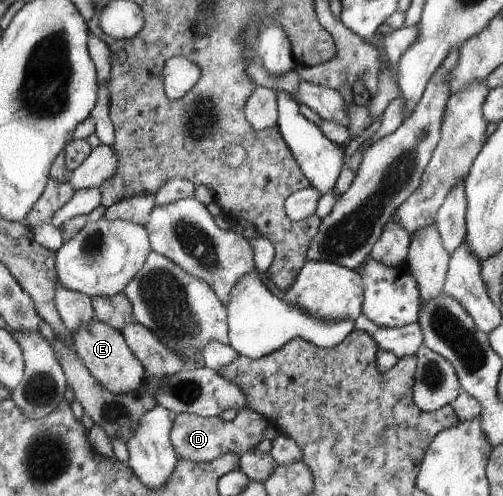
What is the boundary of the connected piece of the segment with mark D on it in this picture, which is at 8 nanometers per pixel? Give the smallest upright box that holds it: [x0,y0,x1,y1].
[169,409,269,463]

